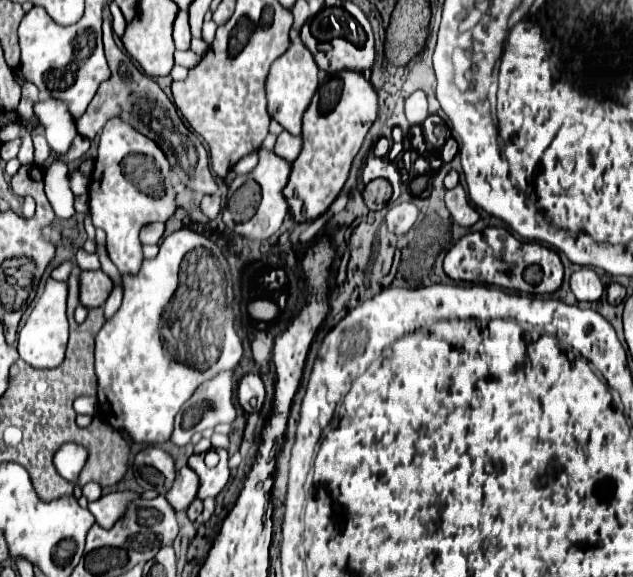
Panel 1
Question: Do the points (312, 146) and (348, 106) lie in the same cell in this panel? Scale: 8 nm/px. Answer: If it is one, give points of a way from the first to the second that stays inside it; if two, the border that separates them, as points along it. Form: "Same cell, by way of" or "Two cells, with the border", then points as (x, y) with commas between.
Same cell, by way of (340, 135)

